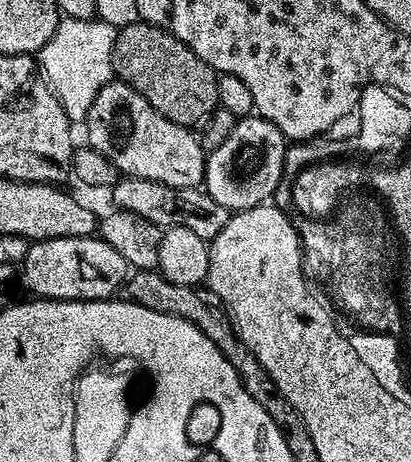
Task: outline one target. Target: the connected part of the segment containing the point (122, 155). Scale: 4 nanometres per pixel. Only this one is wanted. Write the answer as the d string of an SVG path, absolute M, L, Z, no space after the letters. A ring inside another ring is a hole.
M111 80L96 92L84 123L85 141L113 164L119 175L147 178L172 188L193 190L203 185L207 151L194 139L193 129L172 124L126 82Z

